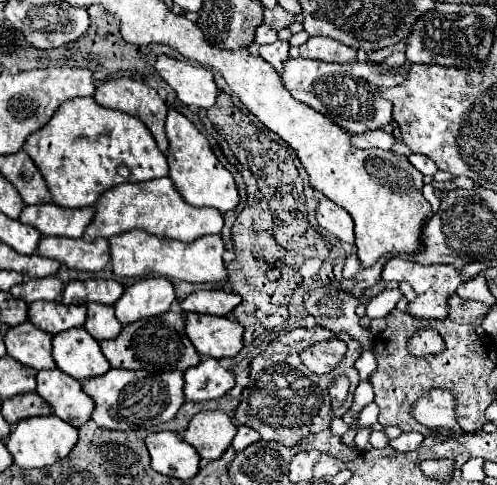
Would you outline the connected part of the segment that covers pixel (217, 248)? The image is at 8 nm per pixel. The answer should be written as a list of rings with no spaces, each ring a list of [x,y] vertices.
[[[132,229],[110,237],[112,269],[118,277],[150,277],[160,275],[168,279],[180,279],[188,283],[208,283],[222,281],[228,277],[226,265],[222,261],[224,241],[220,235],[206,235],[192,243],[182,243],[176,239],[166,239],[152,235],[144,229]]]

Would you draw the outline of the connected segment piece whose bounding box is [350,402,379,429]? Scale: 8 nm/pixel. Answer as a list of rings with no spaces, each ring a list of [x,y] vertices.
[[[372,402],[361,411],[358,422],[351,424],[350,428],[358,429],[360,426],[368,427],[377,422],[378,415],[378,406],[376,403]]]

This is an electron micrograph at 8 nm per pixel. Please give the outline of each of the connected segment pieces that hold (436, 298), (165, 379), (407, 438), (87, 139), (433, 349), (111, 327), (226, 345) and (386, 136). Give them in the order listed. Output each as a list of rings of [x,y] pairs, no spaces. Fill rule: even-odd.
[[[392,257],[386,261],[386,265],[382,269],[382,279],[384,281],[408,281],[408,285],[416,293],[416,301],[409,302],[406,312],[415,318],[431,320],[446,319],[446,315],[448,315],[446,299],[460,287],[460,283],[464,283],[464,279],[460,277],[456,267],[420,265],[420,263],[412,263],[408,259],[398,259],[398,257]]]
[[[110,369],[100,377],[84,381],[84,393],[94,399],[96,407],[92,419],[104,429],[116,431],[134,431],[138,427],[152,429],[160,423],[170,421],[180,405],[184,403],[184,377],[180,371],[148,373],[148,371],[128,371],[128,369]]]
[[[402,433],[398,439],[390,441],[390,447],[394,447],[396,451],[414,451],[420,447],[424,435],[422,433]]]
[[[94,97],[62,103],[54,117],[26,139],[24,151],[42,171],[52,201],[70,209],[94,205],[104,191],[124,181],[138,183],[168,175],[166,155],[158,151],[148,127],[128,113],[98,105]],[[122,167],[128,169],[126,177],[120,173]]]
[[[420,329],[410,339],[410,353],[412,355],[434,355],[442,347],[444,347],[444,341],[434,329]]]
[[[88,303],[88,319],[84,323],[84,329],[96,339],[114,339],[118,337],[122,325],[114,315],[114,307],[104,307],[102,303]]]
[[[186,313],[186,335],[204,357],[236,357],[242,349],[244,327],[228,317]]]
[[[378,129],[366,131],[366,133],[350,133],[350,141],[358,149],[370,149],[370,147],[390,149],[394,145],[394,137],[390,133],[384,133],[384,131],[378,131]]]

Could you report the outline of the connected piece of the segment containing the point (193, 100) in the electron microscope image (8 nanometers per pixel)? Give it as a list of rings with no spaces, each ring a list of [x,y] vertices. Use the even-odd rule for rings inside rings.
[[[162,55],[156,61],[156,71],[176,91],[178,99],[184,105],[210,109],[216,103],[218,87],[208,69],[198,67],[190,61],[178,61]]]

